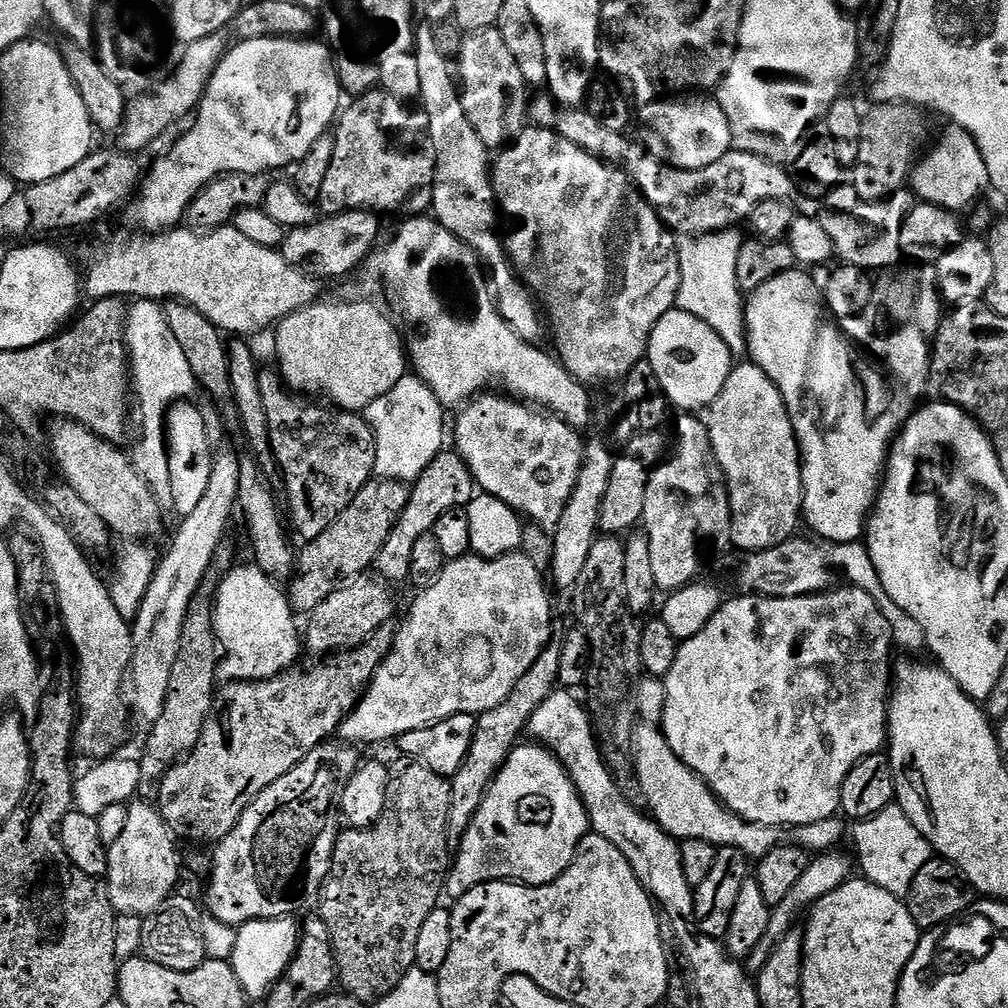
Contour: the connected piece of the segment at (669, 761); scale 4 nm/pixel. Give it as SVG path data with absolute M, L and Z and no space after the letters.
M641 723L633 735L634 771L641 797L646 798L653 820L675 840L702 838L720 848L737 848L750 858L759 858L781 843L782 832L769 824L755 824L734 814L711 791L703 777L684 764L672 750L663 731L657 725Z

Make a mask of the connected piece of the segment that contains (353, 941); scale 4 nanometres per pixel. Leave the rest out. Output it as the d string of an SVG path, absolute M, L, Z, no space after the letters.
M400 758L388 770L386 806L382 818L368 828L345 827L336 837L332 854L332 868L320 887L318 915L326 922L336 955L338 984L347 995L356 1000L375 1002L402 982L402 978L416 962L414 946L418 930L426 922L426 914L437 907L436 900L445 891L450 871L448 847L448 819L450 818L449 777L430 770L417 760Z

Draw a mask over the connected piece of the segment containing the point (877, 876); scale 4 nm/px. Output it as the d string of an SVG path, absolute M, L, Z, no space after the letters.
M895 802L886 806L886 810L874 814L874 818L855 821L850 828L850 840L851 836L853 842L856 843L854 854L858 859L859 871L860 868L864 871L861 872L863 879L901 898L907 897L910 886L914 886L914 878L918 878L918 870L922 870L922 866L926 866L926 862L930 862L934 858L928 839L921 834L918 826L914 826L914 822L910 822L910 818L906 818L906 810L902 810L900 805Z

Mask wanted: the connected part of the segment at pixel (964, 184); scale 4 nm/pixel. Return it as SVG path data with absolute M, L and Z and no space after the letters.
M947 125L940 142L917 163L910 177L911 191L927 204L940 205L955 212L962 212L985 189L991 187L989 170L982 158L976 139L956 125Z

